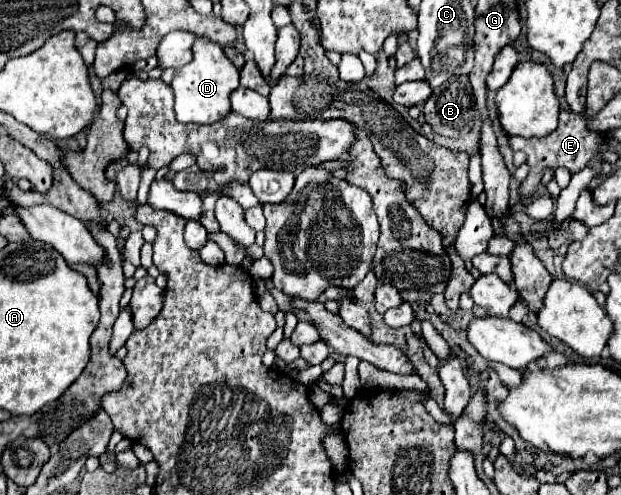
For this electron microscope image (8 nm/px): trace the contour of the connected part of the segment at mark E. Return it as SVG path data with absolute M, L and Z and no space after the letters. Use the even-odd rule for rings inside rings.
M560 112L560 124L554 132L550 132L548 136L544 138L508 138L512 150L522 150L526 152L528 156L528 166L530 166L530 174L526 176L526 180L522 182L520 186L520 192L524 196L532 196L538 186L540 186L540 180L542 180L542 172L546 168L558 168L558 166L564 166L568 168L572 174L582 170L588 160L596 154L600 154L604 148L602 148L602 136L600 134L594 134L586 128L586 118L588 116L582 116L582 114L576 114L576 112Z

